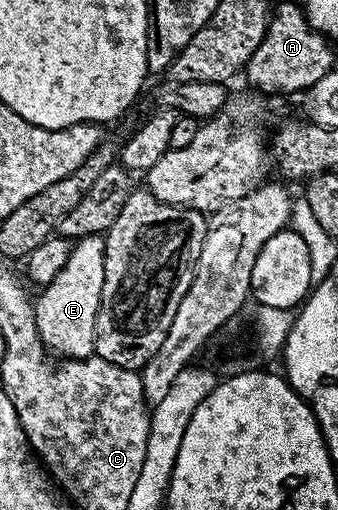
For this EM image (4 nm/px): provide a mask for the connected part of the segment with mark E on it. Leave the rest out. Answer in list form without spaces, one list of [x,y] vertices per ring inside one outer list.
[[[101,235],[82,237],[71,247],[68,262],[64,262],[60,274],[45,284],[33,301],[38,336],[51,353],[59,352],[59,357],[79,360],[95,355],[96,318],[104,290],[105,257],[106,242]]]

